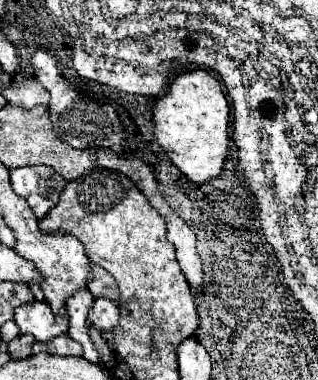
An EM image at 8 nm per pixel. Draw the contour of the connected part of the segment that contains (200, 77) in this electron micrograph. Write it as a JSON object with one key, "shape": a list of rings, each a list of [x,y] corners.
{"shape":[[[206,70],[180,74],[154,106],[154,134],[170,160],[196,184],[222,174],[230,150],[230,104],[222,84]]]}

